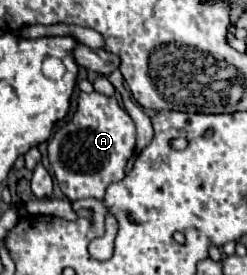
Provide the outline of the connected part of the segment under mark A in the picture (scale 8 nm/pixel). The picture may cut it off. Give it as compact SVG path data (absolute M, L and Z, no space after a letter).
M98 91L94 93L80 93L78 95L78 107L76 113L72 115L72 119L60 127L52 139L48 141L48 159L54 171L54 177L62 189L62 193L66 195L68 201L78 201L78 199L102 199L104 191L110 183L120 181L124 177L124 167L128 163L128 159L134 153L134 145L136 145L136 131L134 131L134 121L130 119L130 115L118 105L116 97L106 97L100 95Z

